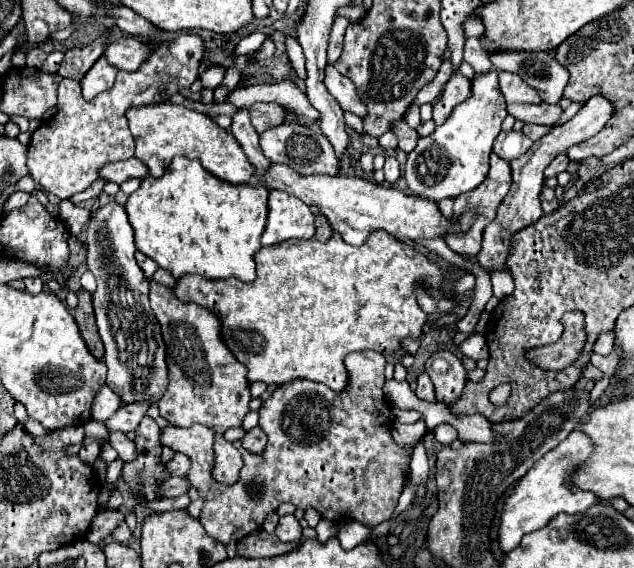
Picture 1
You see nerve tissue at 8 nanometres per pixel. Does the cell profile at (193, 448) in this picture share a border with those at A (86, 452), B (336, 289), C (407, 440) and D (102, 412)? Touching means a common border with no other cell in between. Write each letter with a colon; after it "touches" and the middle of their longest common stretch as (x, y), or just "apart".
A: apart
B: touches (342, 364)
C: touches (395, 442)
D: apart

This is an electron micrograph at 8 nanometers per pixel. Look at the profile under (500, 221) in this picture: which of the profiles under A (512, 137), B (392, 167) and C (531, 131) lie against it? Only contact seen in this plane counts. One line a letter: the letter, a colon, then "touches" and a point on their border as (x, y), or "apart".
A: touches (523, 154)
B: apart
C: touches (543, 135)

